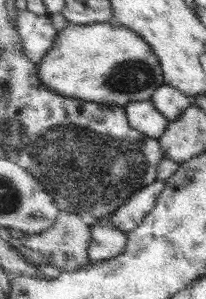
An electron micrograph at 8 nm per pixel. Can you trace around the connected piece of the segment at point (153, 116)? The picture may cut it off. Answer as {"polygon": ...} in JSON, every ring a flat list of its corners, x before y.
{"polygon":[[134,101,124,106,132,129,149,137,160,138,169,127,170,120,150,101]]}

